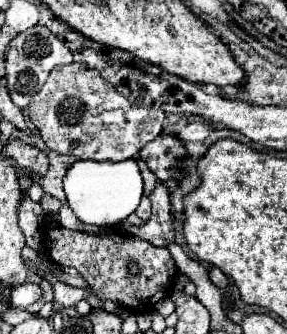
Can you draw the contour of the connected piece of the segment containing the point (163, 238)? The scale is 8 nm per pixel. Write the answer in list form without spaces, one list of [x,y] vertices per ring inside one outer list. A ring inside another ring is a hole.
[[[157,183],[153,193],[147,195],[151,205],[153,205],[153,215],[145,225],[135,226],[127,220],[120,224],[125,227],[127,233],[141,237],[145,241],[151,241],[153,245],[167,245],[173,241],[173,215],[171,215],[171,201],[169,201],[169,191],[163,183]]]

